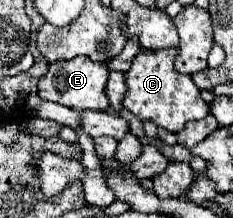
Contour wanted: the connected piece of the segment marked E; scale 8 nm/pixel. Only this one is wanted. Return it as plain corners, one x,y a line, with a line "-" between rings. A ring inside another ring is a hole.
76,56
72,60
60,60
52,62
48,72
38,82
38,96
48,102
56,102
74,110
106,110
108,108
108,96
104,92
108,80
108,70
104,68
104,62
92,62
84,60
82,56

